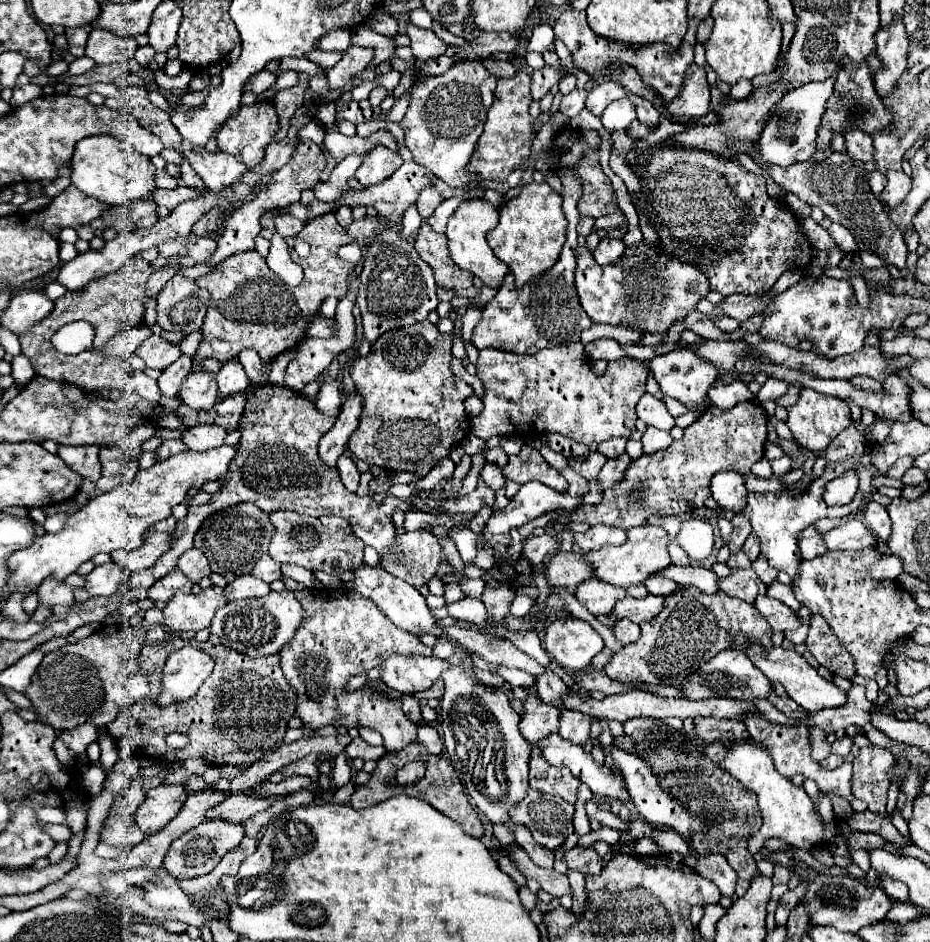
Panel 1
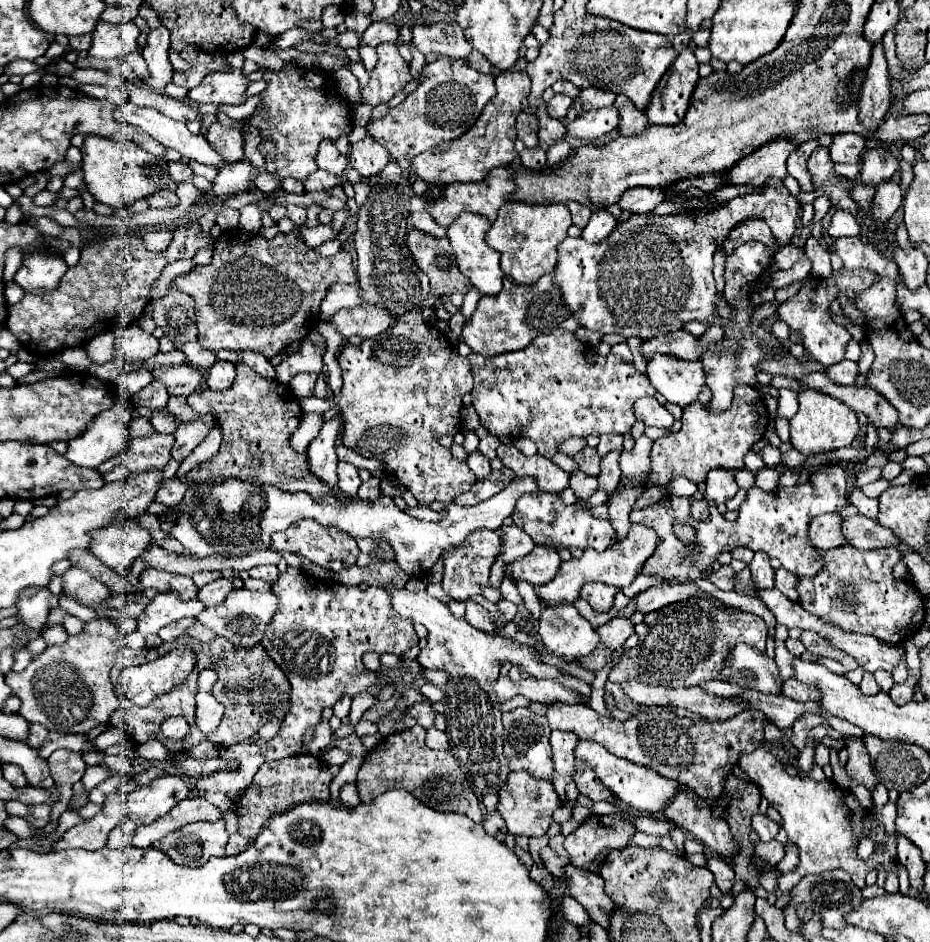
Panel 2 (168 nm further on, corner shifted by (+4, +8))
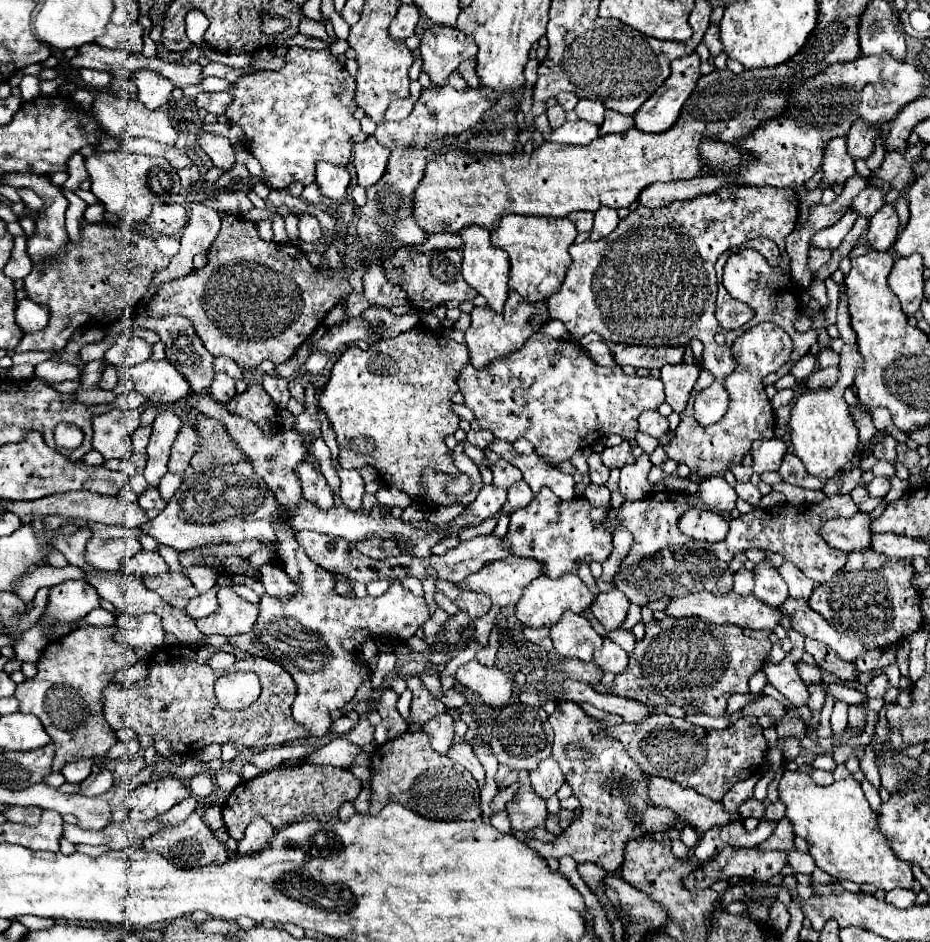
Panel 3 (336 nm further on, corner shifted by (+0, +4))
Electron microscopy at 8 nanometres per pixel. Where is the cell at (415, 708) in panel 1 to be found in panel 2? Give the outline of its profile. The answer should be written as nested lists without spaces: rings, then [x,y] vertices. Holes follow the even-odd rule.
[[[420,703],[420,705],[412,707],[412,709],[408,709],[408,715],[410,715],[410,717],[414,717],[414,719],[418,721],[418,725],[422,725],[422,727],[426,727],[426,729],[434,727],[436,711],[432,709],[432,705],[430,705],[430,703]]]

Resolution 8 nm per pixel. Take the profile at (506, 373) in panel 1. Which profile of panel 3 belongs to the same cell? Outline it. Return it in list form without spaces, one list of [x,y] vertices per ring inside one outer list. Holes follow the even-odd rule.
[[[542,333],[532,335],[520,351],[494,359],[484,369],[466,365],[460,371],[458,385],[466,399],[466,407],[474,411],[476,421],[482,429],[508,443],[514,443],[518,439],[530,441],[536,453],[540,457],[548,457],[552,465],[568,461],[578,449],[584,449],[584,445],[592,445],[598,441],[598,437],[602,439],[610,433],[632,441],[638,431],[638,415],[644,409],[658,409],[664,403],[664,387],[660,379],[626,375],[620,365],[600,367],[578,343],[568,339],[552,339]]]

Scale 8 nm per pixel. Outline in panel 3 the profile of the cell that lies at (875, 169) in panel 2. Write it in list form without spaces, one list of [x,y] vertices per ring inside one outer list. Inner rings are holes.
[[[868,185],[864,191],[858,193],[858,197],[852,201],[852,211],[856,211],[858,215],[864,215],[864,217],[870,217],[874,215],[882,205],[884,205],[884,189],[882,187],[876,187],[876,185]]]

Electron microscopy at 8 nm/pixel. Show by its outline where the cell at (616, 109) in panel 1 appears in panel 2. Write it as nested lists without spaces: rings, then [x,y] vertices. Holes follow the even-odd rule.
[[[604,107],[604,109],[594,109],[578,115],[574,121],[566,125],[568,135],[574,139],[598,139],[606,133],[610,133],[618,123],[618,111],[614,107]]]

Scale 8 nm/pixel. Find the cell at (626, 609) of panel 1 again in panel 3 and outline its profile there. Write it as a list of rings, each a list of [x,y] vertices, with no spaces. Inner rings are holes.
[[[702,591],[702,593],[692,593],[692,595],[686,595],[680,599],[670,599],[664,613],[670,617],[704,617],[714,625],[730,623],[730,625],[738,625],[742,629],[774,629],[782,617],[782,613],[778,609],[762,603],[754,595],[734,595],[734,591],[730,591],[726,595],[714,595],[714,593]]]

